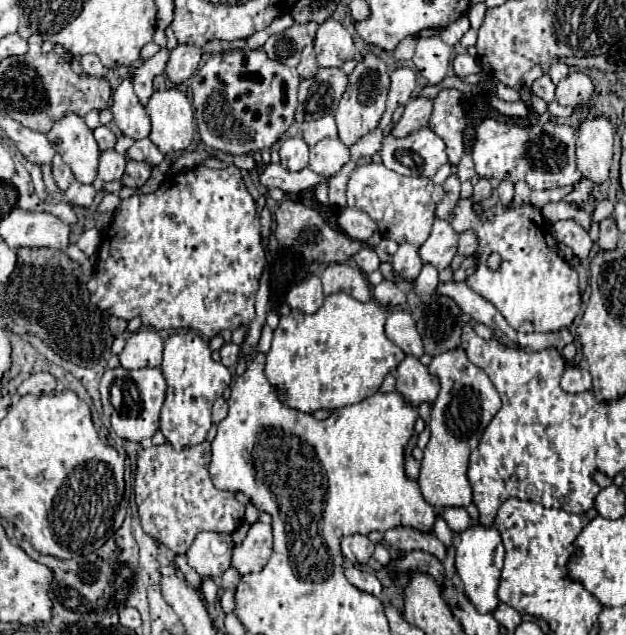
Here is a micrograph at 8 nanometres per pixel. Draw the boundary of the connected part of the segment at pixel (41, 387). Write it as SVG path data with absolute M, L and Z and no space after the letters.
M36 373L36 375L30 375L30 377L18 387L18 395L50 393L50 391L56 389L56 385L58 385L58 381L56 381L54 375L50 375L50 373Z

